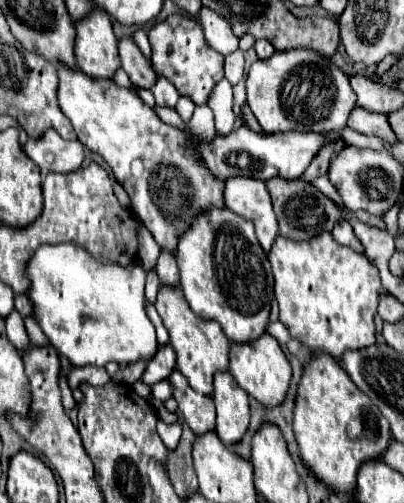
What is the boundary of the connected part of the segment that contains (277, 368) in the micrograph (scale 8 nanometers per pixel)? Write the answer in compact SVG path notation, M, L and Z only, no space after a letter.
M264 333L258 341L250 341L248 345L232 343L232 347L230 347L230 373L236 379L236 383L252 399L260 401L264 407L280 405L286 399L288 387L290 387L290 377L292 377L292 369L290 369L290 363L286 359L282 347L268 333Z

